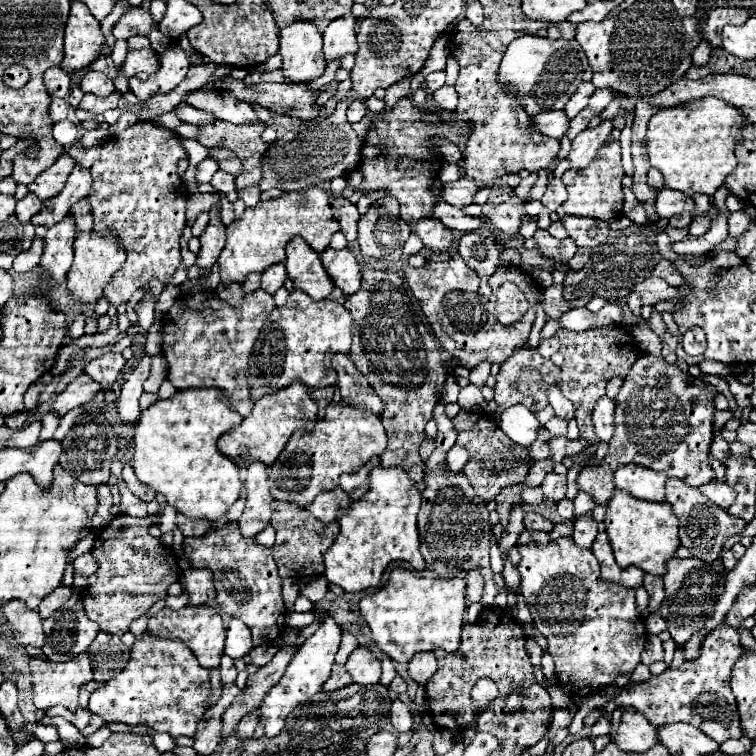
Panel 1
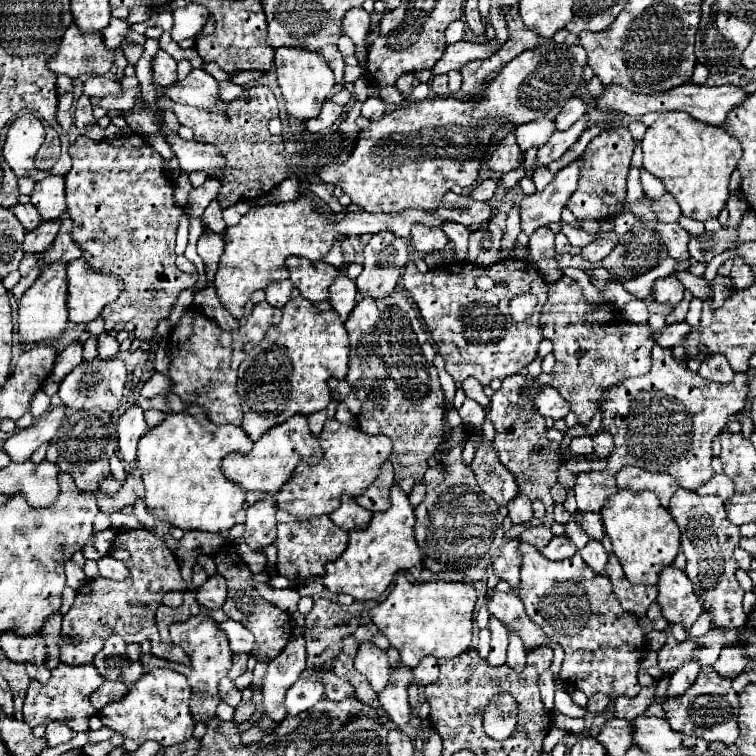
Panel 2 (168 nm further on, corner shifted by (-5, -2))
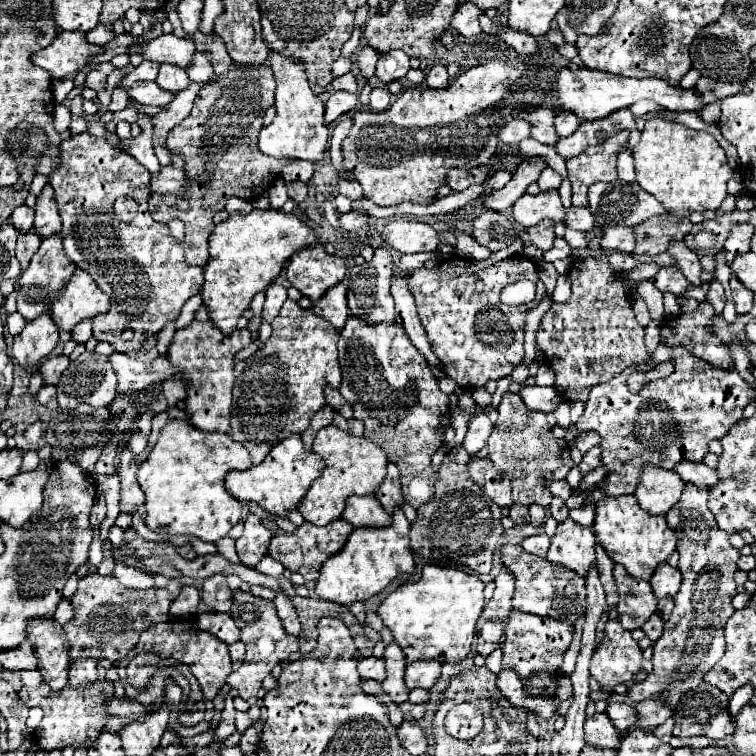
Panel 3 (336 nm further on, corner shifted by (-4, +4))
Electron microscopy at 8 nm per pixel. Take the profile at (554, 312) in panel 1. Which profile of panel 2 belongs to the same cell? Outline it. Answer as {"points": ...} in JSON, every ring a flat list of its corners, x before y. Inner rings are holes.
{"points":[[561,277,549,285,549,299,541,309,543,337,553,341,553,355,557,359,553,373,553,387,569,401,579,425,587,425,609,387,621,379,637,377,649,371,651,363,651,329,647,325,627,323,613,305,591,307,571,277]]}

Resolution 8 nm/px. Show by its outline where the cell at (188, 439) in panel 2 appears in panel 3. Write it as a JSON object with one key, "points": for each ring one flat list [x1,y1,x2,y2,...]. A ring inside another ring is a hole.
{"points":[[170,419,160,433,150,457,138,469,138,483,146,495,148,529,166,529,216,543,240,521,242,503,228,495,224,477,228,471,252,467,248,451,226,433,204,433,180,419]]}

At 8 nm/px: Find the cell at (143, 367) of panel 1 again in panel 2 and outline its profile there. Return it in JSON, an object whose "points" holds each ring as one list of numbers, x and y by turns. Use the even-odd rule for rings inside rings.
{"points":[[131,403,125,413,119,417,117,437,119,437,119,451,121,459,129,464,130,472,136,469,137,441,147,431,147,423,143,417,143,409,137,403]]}

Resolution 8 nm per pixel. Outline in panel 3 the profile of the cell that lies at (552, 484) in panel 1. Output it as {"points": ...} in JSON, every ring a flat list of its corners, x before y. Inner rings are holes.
{"points":[[554,481,552,485,550,485,550,493,554,495,554,497,560,497,560,499,568,499,570,495,572,495,572,487,566,483,566,481]]}

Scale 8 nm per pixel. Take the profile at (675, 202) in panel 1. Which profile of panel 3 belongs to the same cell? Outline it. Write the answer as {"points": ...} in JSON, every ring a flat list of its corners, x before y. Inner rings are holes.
{"points":[[598,183,588,189,588,209,600,227,612,225,638,225,656,215,664,215,664,207,650,195,644,193,636,183]]}

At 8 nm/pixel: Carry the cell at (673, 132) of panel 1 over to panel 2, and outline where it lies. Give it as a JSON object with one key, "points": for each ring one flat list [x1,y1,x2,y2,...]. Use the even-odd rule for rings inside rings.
{"points":[[663,111,659,119,647,127,641,143,643,167,665,183,667,191,677,199,685,217,707,221,709,217,719,215,729,197,729,175,743,157,743,149,737,139,733,139,723,127,705,125,689,117,689,113]]}

